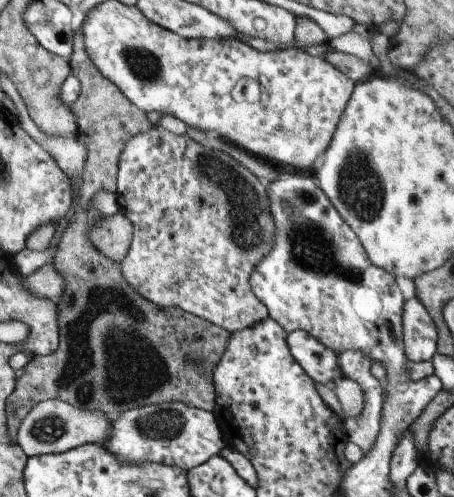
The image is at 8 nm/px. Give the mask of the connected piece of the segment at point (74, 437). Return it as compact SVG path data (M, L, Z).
M59 399L39 401L16 430L16 444L27 457L62 453L85 443L105 443L112 429L109 418L99 411L84 411Z

